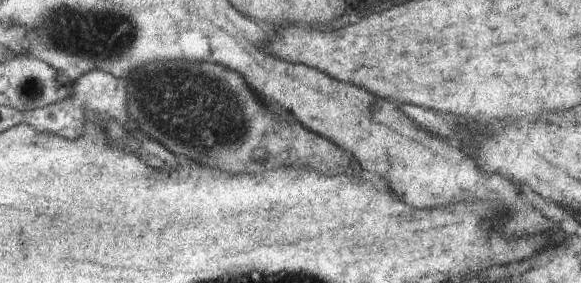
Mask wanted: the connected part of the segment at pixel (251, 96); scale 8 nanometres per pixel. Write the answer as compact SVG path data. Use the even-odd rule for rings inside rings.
M161 61L141 67L141 83L137 75L139 71L135 69L127 77L128 110L149 138L165 145L175 155L189 157L197 163L205 163L231 175L263 173L269 169L281 169L285 165L317 169L323 175L349 175L353 173L353 167L359 167L349 153L321 134L306 128L297 117L276 114L265 103L264 98L259 99L259 95L249 89L248 81L245 81L240 73L231 71L225 65L189 63L187 67L185 61Z

